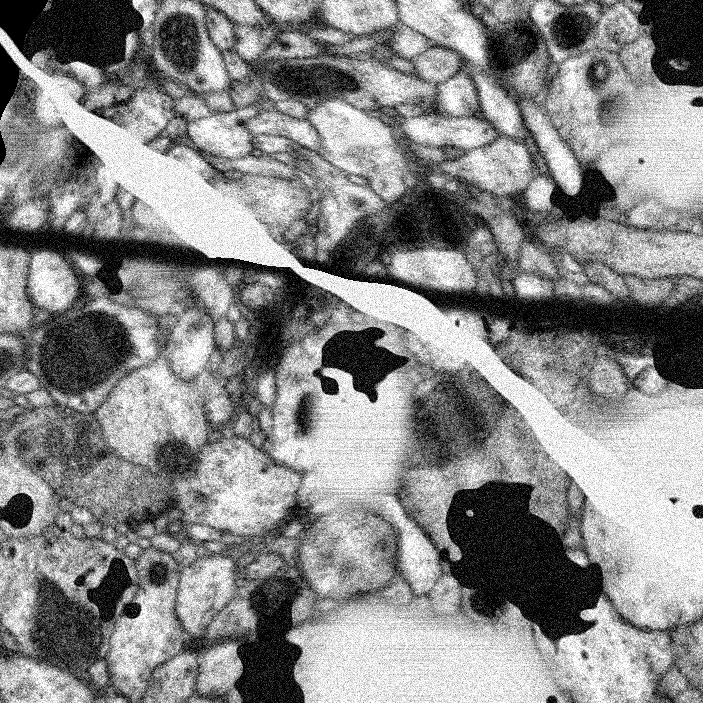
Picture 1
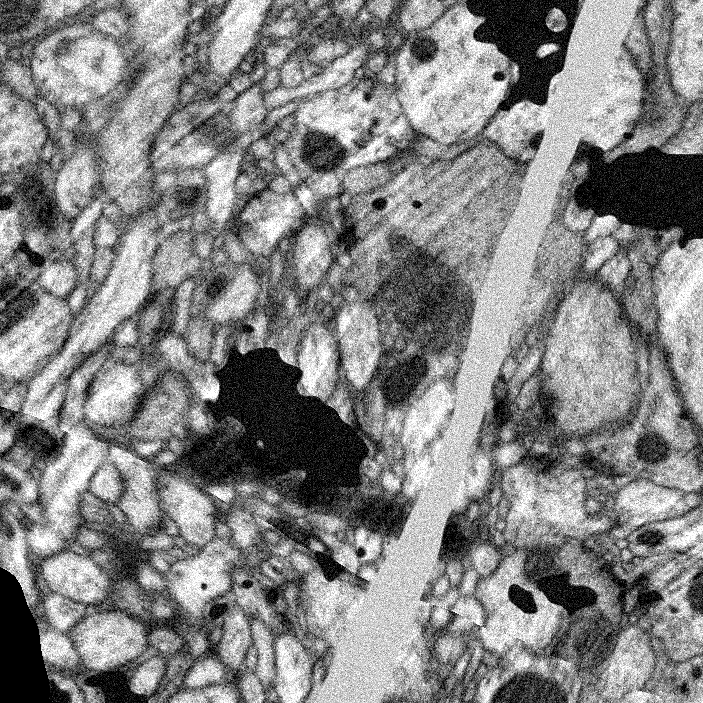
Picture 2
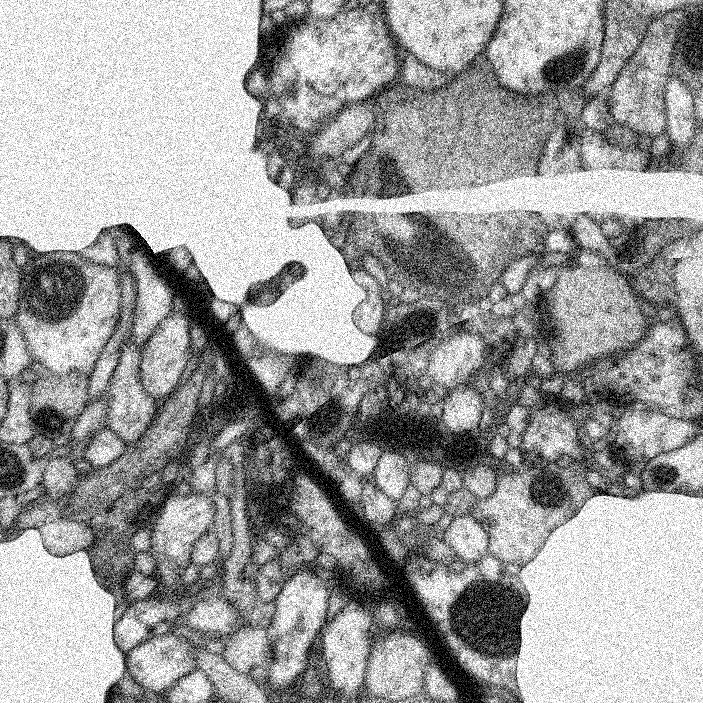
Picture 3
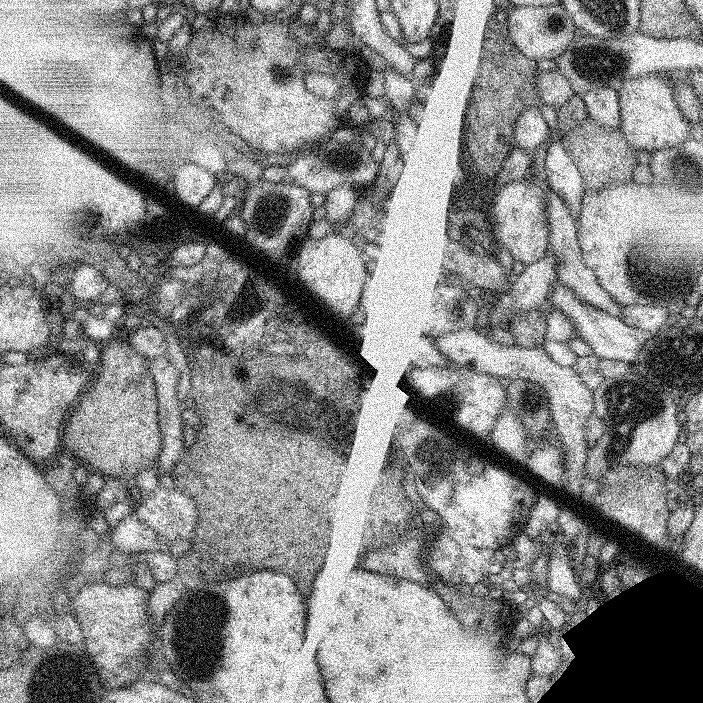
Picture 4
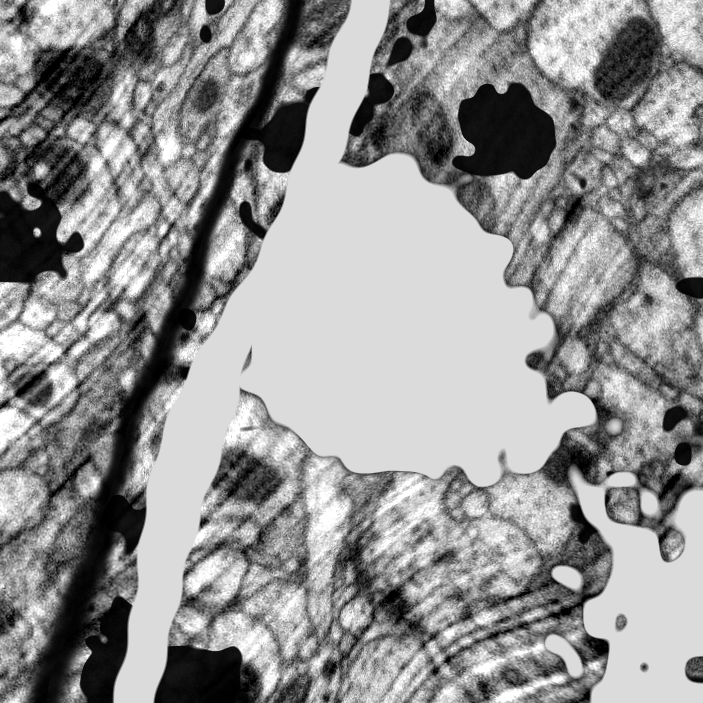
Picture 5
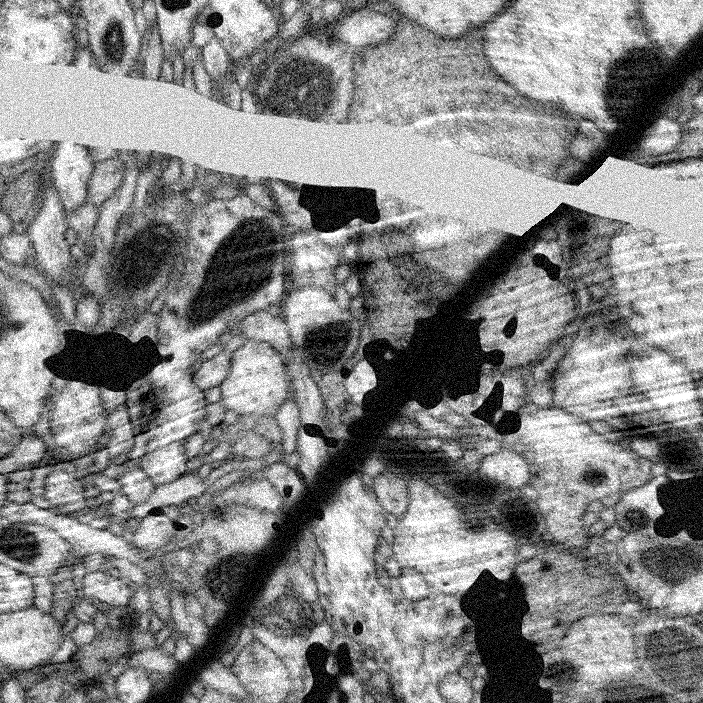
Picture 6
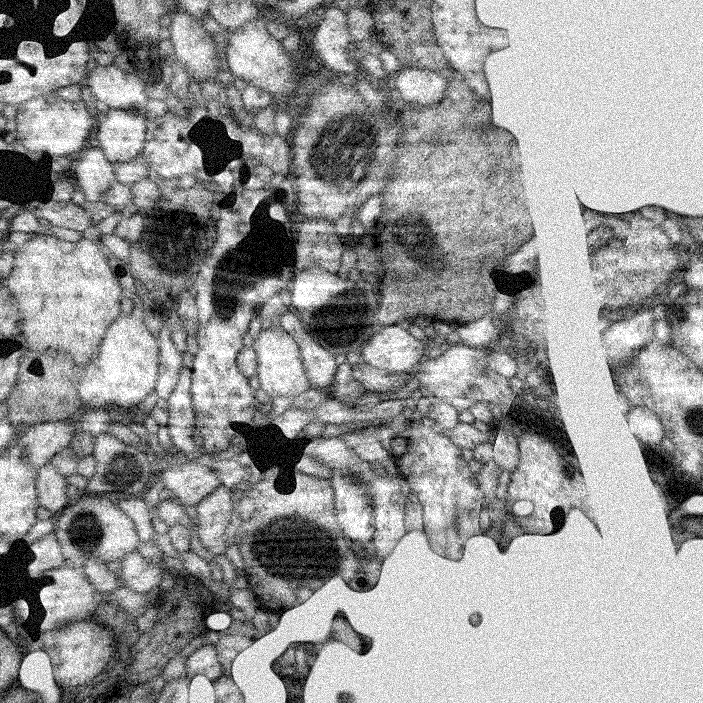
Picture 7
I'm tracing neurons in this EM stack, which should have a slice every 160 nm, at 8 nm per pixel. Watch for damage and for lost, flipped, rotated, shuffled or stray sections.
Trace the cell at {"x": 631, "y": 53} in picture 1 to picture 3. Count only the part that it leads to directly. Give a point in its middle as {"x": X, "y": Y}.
{"x": 5, "y": 287}

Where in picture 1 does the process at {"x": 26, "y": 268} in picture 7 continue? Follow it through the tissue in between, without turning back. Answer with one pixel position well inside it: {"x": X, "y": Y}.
{"x": 591, "y": 99}

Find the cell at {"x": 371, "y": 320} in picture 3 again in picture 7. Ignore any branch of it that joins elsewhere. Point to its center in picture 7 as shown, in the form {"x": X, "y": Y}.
{"x": 391, "y": 350}

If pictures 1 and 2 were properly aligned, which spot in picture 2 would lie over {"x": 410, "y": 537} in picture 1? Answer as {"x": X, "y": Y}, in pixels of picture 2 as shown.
{"x": 573, "y": 297}

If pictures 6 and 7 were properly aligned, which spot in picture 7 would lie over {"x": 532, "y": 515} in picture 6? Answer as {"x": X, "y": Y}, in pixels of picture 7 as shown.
{"x": 680, "y": 469}

